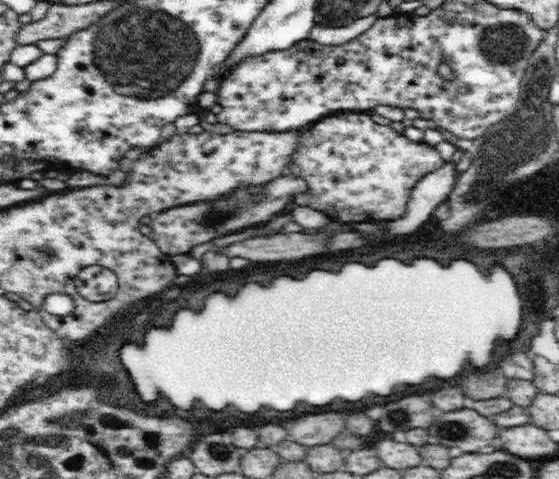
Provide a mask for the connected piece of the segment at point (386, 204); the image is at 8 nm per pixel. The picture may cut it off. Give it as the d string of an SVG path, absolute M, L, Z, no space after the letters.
M364 112L358 114L342 114L342 116L330 116L320 121L314 122L310 126L310 130L301 135L300 146L296 148L296 154L292 156L292 162L288 164L288 170L294 174L294 177L301 177L308 183L308 192L302 196L294 196L294 202L298 206L310 206L314 210L326 212L330 218L338 220L338 222L376 222L376 220L398 220L404 212L406 212L406 202L410 198L410 192L414 188L414 184L418 184L424 176L435 172L445 166L446 162L441 158L440 153L432 145L424 142L416 142L409 140L403 133L394 131L389 125L380 125L370 119L370 115Z

